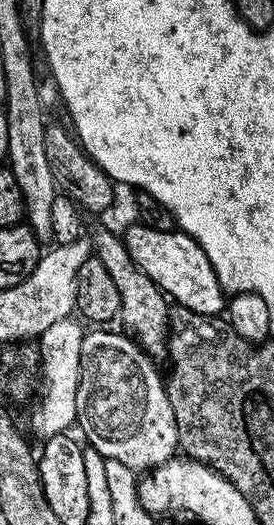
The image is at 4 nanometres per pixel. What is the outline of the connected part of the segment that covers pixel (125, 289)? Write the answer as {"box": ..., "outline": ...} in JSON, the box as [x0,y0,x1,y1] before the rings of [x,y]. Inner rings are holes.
{"box":[92,227,170,361],"outline":[[[98,227],[92,234],[92,255],[108,269],[112,282],[120,293],[120,319],[126,322],[125,330],[129,332],[135,343],[155,361],[165,360],[168,355],[168,336],[170,334],[170,307],[167,296],[132,261],[126,248],[125,238],[121,234],[113,235],[106,227]]]}

